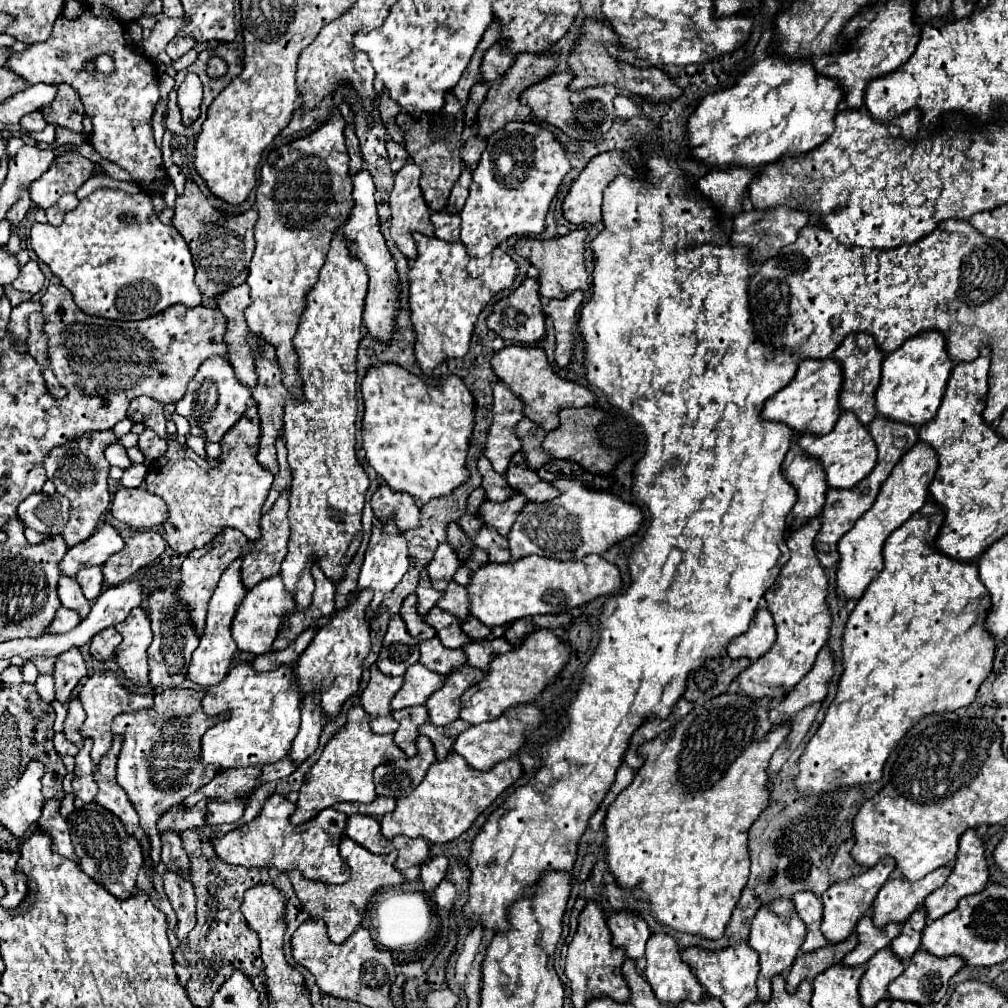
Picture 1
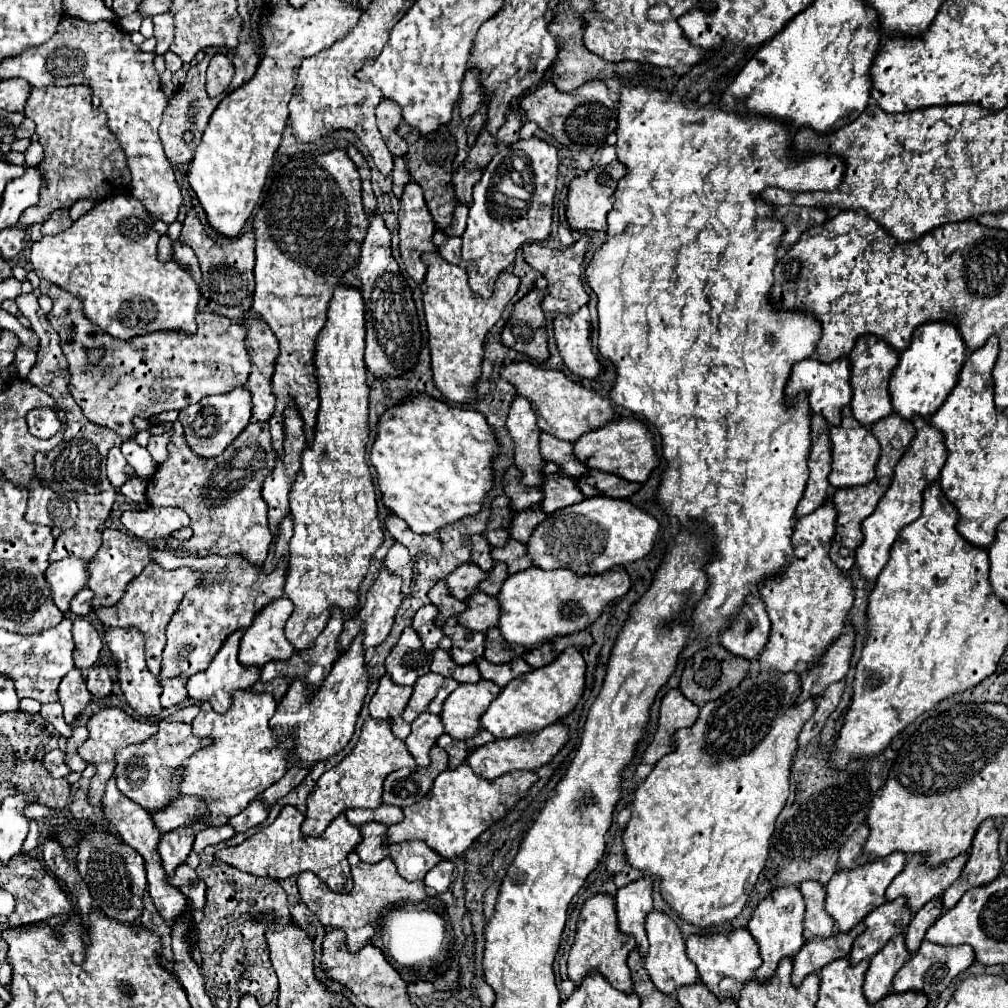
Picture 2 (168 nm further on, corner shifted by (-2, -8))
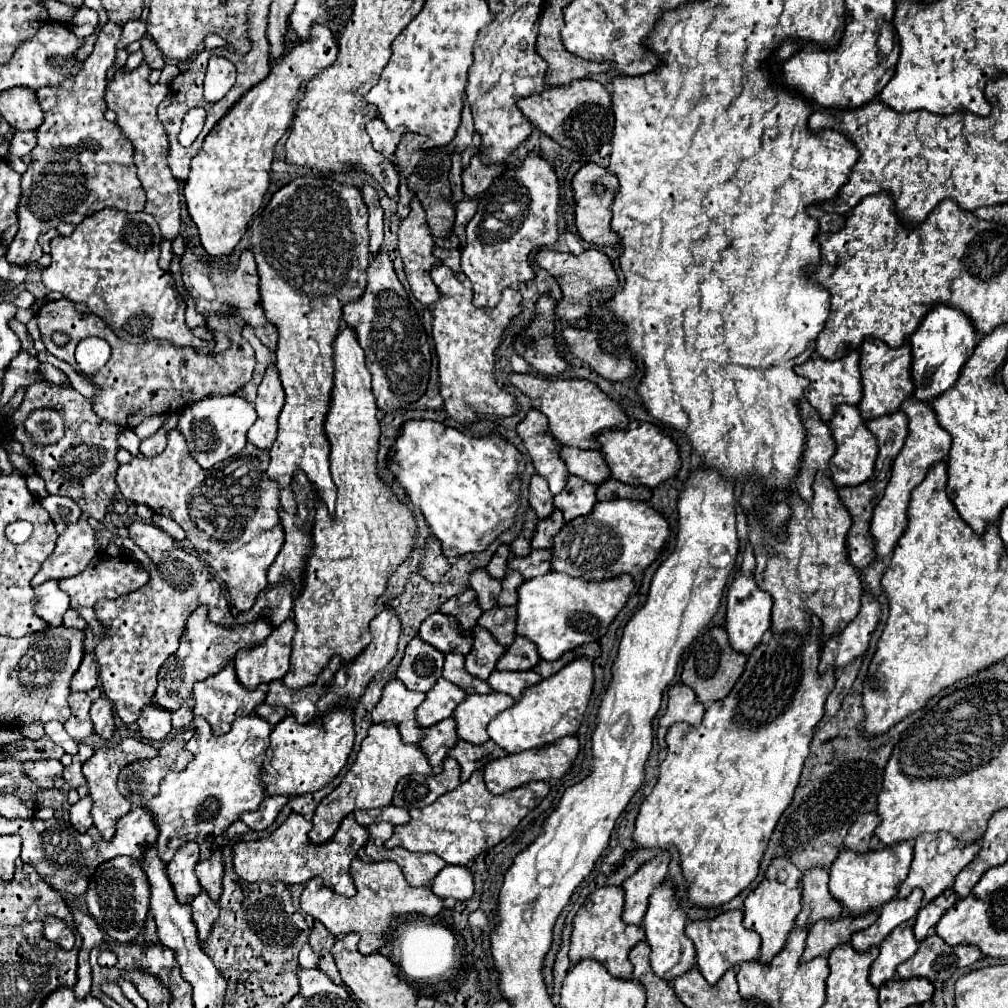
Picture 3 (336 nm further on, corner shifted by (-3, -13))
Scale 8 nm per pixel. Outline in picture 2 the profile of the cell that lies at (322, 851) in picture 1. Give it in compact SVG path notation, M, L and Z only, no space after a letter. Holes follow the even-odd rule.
M285 806L271 826L253 834L239 846L221 848L215 856L217 860L223 860L243 872L255 876L269 876L273 880L285 880L309 870L315 872L333 892L349 892L353 888L353 882L347 856L361 842L359 828L351 826L345 814L339 814L319 838L311 838L301 832L301 824L303 824L303 814L293 806Z

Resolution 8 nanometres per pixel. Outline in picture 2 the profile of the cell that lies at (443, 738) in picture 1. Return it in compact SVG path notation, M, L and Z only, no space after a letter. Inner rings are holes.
M487 730L479 732L477 736L473 736L469 740L455 740L455 738L447 736L447 734L443 734L437 740L437 746L441 746L449 754L449 768L457 768L467 760L467 754L471 750L475 750L475 748L487 744L487 742L493 742L493 740L495 740L495 736L491 732L487 732Z

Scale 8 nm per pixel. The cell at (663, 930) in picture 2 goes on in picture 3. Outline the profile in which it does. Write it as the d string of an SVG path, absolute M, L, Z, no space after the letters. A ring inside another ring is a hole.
M662 883L650 895L650 907L644 915L642 927L646 933L646 941L652 949L650 965L652 965L652 971L656 977L660 977L664 981L672 981L672 979L676 979L676 977L680 977L696 967L696 951L692 947L692 941L684 935L686 915L684 915L684 909L678 905L678 901L674 897L674 889L670 883Z

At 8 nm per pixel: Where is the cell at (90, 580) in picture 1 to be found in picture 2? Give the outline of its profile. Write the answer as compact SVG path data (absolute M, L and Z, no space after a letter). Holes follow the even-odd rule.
M83 588L69 604L69 612L73 612L75 616L87 616L91 612L91 590Z

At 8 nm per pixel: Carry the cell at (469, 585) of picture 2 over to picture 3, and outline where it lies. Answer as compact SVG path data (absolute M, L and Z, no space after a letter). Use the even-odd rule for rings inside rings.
M474 569L470 573L470 589L476 591L476 599L478 599L478 607L482 611L490 609L492 605L496 605L496 599L498 599L498 593L500 593L500 581L492 579L484 569Z

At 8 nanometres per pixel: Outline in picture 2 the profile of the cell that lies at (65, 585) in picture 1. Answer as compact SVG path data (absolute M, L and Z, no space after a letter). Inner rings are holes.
M75 618L73 620L73 638L75 638L75 668L87 670L99 660L99 652L103 648L101 634L87 618Z

